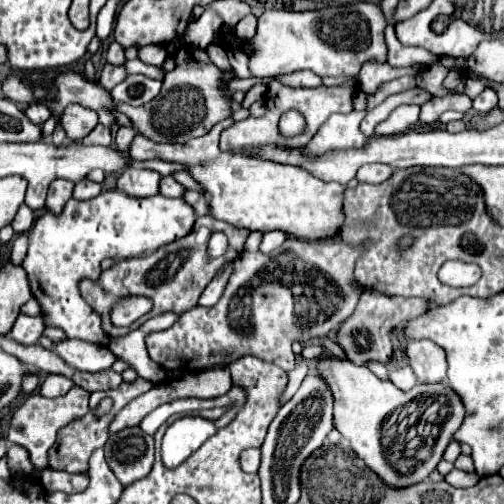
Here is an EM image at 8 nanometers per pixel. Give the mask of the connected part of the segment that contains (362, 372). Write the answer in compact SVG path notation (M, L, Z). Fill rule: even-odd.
M323 361L317 367L317 375L321 375L327 383L329 389L333 391L335 397L335 427L339 429L339 433L349 439L351 449L365 461L365 465L387 485L393 489L403 489L421 481L427 481L429 475L435 471L437 463L443 457L445 447L449 445L449 441L453 441L453 433L459 429L463 417L465 417L465 407L461 403L461 397L455 395L453 389L449 389L449 405L453 407L453 411L448 414L444 422L441 424L441 439L437 439L437 451L433 451L433 459L429 459L429 463L420 463L417 470L405 476L397 473L393 467L389 467L389 462L384 456L381 444L381 424L383 419L390 416L394 410L409 403L409 399L415 399L417 395L421 395L421 391L425 391L425 387L415 385L411 391L401 391L397 389L391 381L383 381L379 377L375 377L367 367L359 367L353 365L351 361Z

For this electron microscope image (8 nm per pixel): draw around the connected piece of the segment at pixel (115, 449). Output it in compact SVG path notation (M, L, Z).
M127 427L109 437L105 457L123 485L131 485L149 475L153 465L153 437L141 427Z

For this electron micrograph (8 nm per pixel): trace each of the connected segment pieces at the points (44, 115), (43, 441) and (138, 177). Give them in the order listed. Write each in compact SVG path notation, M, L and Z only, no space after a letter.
M45 103L29 105L29 107L25 109L25 113L27 113L27 117L29 117L33 123L37 123L37 125L43 125L43 123L51 117L51 111L49 111L49 107L47 107Z
M71 387L69 393L61 395L61 397L55 397L55 399L49 399L49 397L43 397L41 393L31 393L27 397L27 401L13 413L13 419L11 419L11 437L9 437L9 431L7 431L7 439L11 439L11 443L15 445L21 445L29 451L31 455L31 463L35 465L37 471L41 471L43 467L47 467L47 451L51 449L51 445L55 443L55 435L57 431L69 423L71 419L75 419L77 415L73 411L89 411L89 405L87 405L87 399L89 399L89 391L81 389L81 387Z
M127 167L117 179L117 189L133 197L151 197L159 193L159 179L161 175L157 175L153 169Z

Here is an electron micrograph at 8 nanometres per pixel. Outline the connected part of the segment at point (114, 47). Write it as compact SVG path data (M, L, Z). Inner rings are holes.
M113 41L113 43L109 45L107 61L109 61L109 63L113 63L113 65L121 65L121 63L125 61L125 49L123 49L117 41Z

